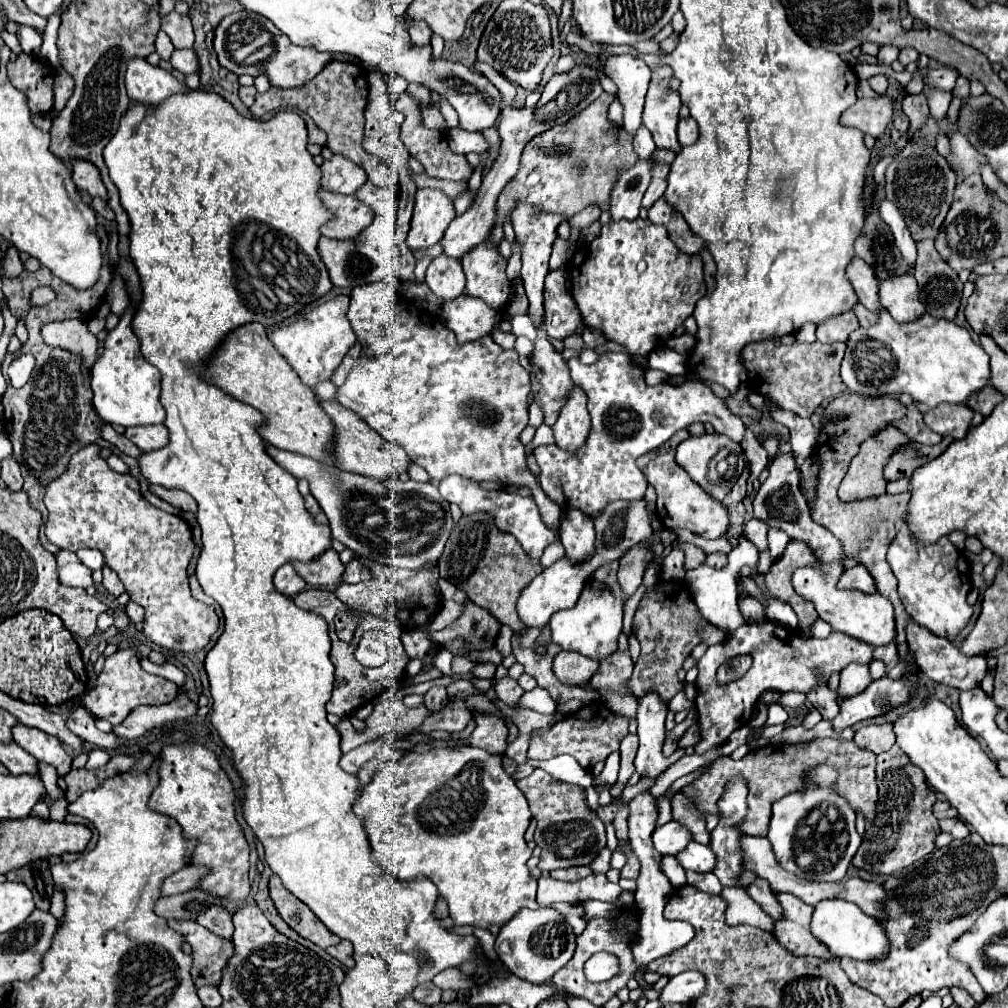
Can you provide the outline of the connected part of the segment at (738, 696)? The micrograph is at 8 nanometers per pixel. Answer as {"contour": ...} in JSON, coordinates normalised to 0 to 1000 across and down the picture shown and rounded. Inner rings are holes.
{"contour":[[[766,616],[738,618],[736,622],[724,626],[716,638],[702,642],[702,646],[692,658],[692,674],[690,674],[692,689],[688,697],[692,703],[696,735],[690,739],[690,747],[698,747],[706,741],[716,739],[728,723],[740,719],[746,709],[748,697],[758,686],[772,682],[774,688],[780,686],[804,688],[810,682],[810,676],[813,676],[813,672],[817,672],[819,676],[827,666],[831,668],[843,658],[861,660],[865,656],[865,648],[867,648],[865,640],[857,640],[857,636],[849,636],[849,632],[841,632],[839,628],[825,626],[819,634],[810,634],[778,626],[774,624],[774,620]],[[730,648],[746,648],[748,660],[734,674],[714,680],[710,676],[710,664]]]}

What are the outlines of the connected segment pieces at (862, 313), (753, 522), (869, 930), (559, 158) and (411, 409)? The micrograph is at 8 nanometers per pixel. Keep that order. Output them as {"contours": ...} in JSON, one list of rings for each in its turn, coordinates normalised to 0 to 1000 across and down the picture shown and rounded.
{"contours":[[[[849,301],[847,303],[847,307],[845,307],[847,311],[849,311],[849,314],[851,314],[851,318],[853,318],[853,324],[863,324],[865,320],[869,320],[869,311],[865,311],[865,309],[861,309],[857,303],[853,303],[853,301]]],[[[746,513],[740,521],[738,521],[738,533],[750,541],[750,545],[756,549],[760,543],[760,527],[762,527],[762,521],[750,513]]],[[[835,892],[813,894],[808,900],[804,922],[806,922],[806,928],[815,938],[819,938],[821,943],[829,949],[845,949],[851,953],[865,953],[865,951],[877,951],[881,945],[881,932],[873,920],[871,912],[861,910],[847,896],[841,896]]],[[[597,92],[587,104],[571,112],[560,124],[552,124],[536,134],[532,134],[518,150],[516,168],[512,176],[500,186],[492,201],[492,223],[484,239],[488,243],[496,243],[500,231],[500,217],[512,207],[516,201],[524,201],[528,205],[536,205],[540,211],[556,211],[560,217],[567,215],[571,209],[593,203],[595,207],[603,207],[605,188],[611,180],[613,168],[625,164],[633,158],[627,146],[627,134],[603,120],[603,106],[609,100],[609,94]]],[[[365,281],[365,283],[357,283],[357,285],[351,285],[349,291],[347,291],[347,309],[345,309],[345,316],[349,320],[349,326],[353,328],[355,332],[355,338],[359,342],[357,354],[353,356],[349,368],[345,370],[341,382],[335,384],[335,398],[337,402],[345,404],[347,408],[351,408],[357,416],[361,416],[373,430],[377,430],[381,436],[385,436],[387,439],[393,439],[397,441],[405,453],[409,453],[409,457],[413,461],[417,461],[419,465],[423,465],[423,469],[427,471],[427,477],[431,479],[437,479],[440,473],[444,471],[458,471],[462,475],[468,475],[468,477],[490,477],[490,479],[500,479],[500,481],[508,481],[508,483],[522,483],[528,487],[528,493],[536,505],[536,511],[540,515],[542,521],[546,523],[552,523],[556,519],[556,503],[544,495],[544,491],[538,487],[536,479],[534,479],[534,473],[524,465],[522,461],[522,447],[520,447],[520,441],[516,439],[516,430],[518,426],[524,422],[524,392],[528,388],[528,380],[526,380],[526,372],[524,368],[516,362],[514,358],[514,350],[510,346],[498,346],[494,344],[486,332],[478,334],[478,336],[472,336],[472,338],[466,338],[466,340],[460,340],[460,342],[454,342],[452,340],[452,334],[446,326],[440,326],[438,318],[431,318],[435,316],[433,313],[427,313],[419,307],[413,307],[411,303],[407,303],[405,299],[399,299],[395,289],[383,281]]]]}

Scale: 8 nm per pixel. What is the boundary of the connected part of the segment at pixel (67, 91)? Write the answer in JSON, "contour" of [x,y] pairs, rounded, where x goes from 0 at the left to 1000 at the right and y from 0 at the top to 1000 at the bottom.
{"contour":[[[58,70],[56,78],[54,78],[54,110],[62,110],[63,104],[67,102],[67,98],[71,96],[71,90],[73,90],[73,80],[71,76],[65,72],[65,70]]]}

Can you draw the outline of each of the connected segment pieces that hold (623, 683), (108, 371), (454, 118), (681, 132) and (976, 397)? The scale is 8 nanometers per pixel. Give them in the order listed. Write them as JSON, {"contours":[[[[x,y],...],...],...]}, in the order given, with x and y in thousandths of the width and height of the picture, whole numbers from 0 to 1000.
{"contours":[[[[607,648],[603,654],[595,656],[595,664],[585,674],[585,680],[591,686],[609,686],[609,688],[621,688],[627,689],[623,684],[623,676],[627,670],[627,654],[625,648]]],[[[131,305],[119,314],[119,320],[113,328],[107,330],[103,338],[103,350],[95,356],[91,364],[91,388],[93,388],[93,404],[97,412],[111,422],[133,424],[133,422],[157,422],[163,418],[165,410],[159,402],[159,368],[149,362],[139,350],[139,338],[133,332],[131,320]]],[[[437,95],[436,104],[444,128],[454,126],[454,114],[445,101],[440,96]]],[[[677,116],[673,120],[673,140],[675,140],[675,144],[677,146],[687,144],[690,138],[692,138],[692,124],[690,124],[690,120],[687,116],[681,116],[681,118]]],[[[978,382],[976,386],[972,386],[972,390],[966,390],[962,396],[960,396],[960,404],[964,408],[974,408],[976,414],[980,414],[986,406],[988,400],[992,400],[996,394],[992,388],[988,388],[984,382]]]]}

